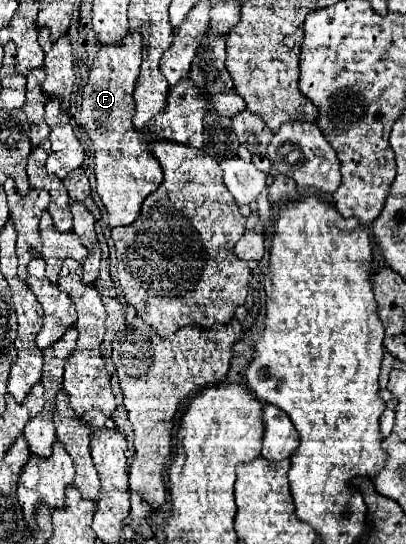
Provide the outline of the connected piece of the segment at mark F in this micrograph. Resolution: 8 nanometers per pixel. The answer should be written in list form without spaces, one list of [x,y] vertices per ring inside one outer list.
[[[132,32],[118,46],[100,46],[98,58],[92,66],[88,84],[82,90],[82,128],[88,132],[94,144],[94,172],[98,192],[104,198],[108,212],[108,226],[128,226],[138,214],[144,198],[160,186],[160,164],[148,152],[146,144],[140,142],[138,132],[132,130],[134,100],[132,90],[140,72],[142,58],[142,36]]]

